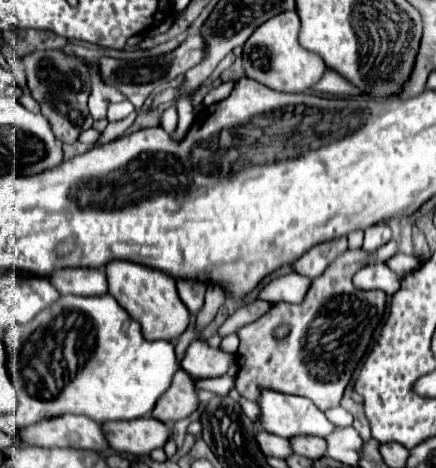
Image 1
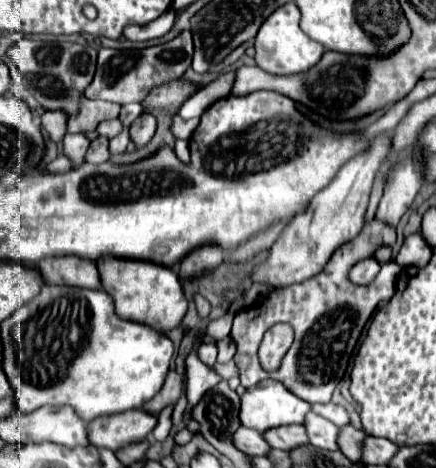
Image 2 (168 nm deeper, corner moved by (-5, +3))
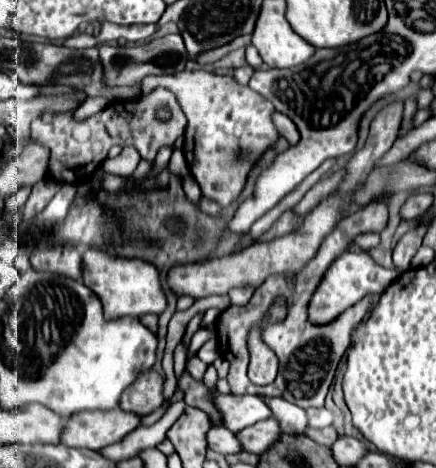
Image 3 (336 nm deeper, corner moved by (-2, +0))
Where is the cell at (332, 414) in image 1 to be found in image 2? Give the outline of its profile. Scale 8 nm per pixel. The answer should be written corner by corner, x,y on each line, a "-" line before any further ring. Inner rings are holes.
325,403
325,405
313,405
313,411
319,413
321,417
329,419
335,425
347,425
349,417
347,411
341,405
333,405
333,403

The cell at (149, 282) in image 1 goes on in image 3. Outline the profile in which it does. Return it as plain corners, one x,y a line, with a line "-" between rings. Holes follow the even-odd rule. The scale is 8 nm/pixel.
88,248
84,252
84,260
86,264
82,278
84,284
88,284
88,288
92,288
92,292
96,292
96,296
100,296
100,302
104,304
104,316
108,320
116,320
116,318
124,318
124,316
132,316
132,318
140,318
144,314
162,314
168,306
164,288
160,284
160,274
156,270
154,264
138,258
120,258
120,256
112,256
108,252
96,252
94,248

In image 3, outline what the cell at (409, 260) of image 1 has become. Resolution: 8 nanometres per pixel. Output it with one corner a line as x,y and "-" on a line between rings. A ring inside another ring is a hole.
368,234
368,236
358,238
358,246
360,246
360,250
364,250
364,252
374,250
378,244
380,244
380,236
378,236
378,234

